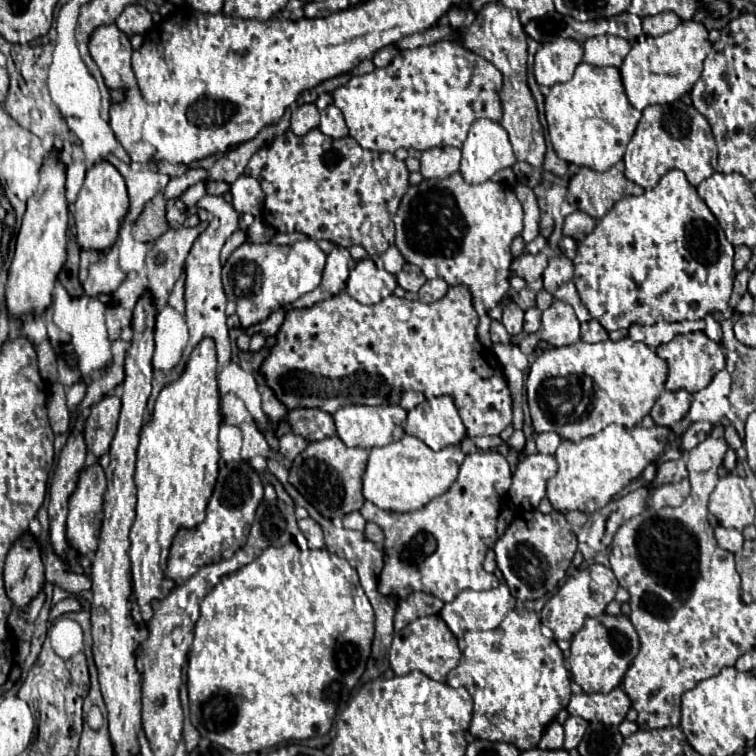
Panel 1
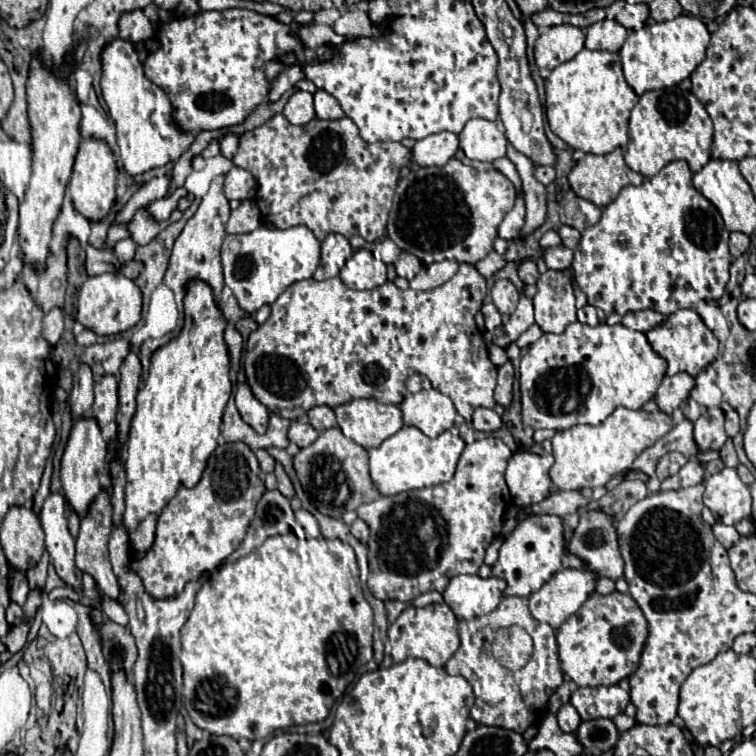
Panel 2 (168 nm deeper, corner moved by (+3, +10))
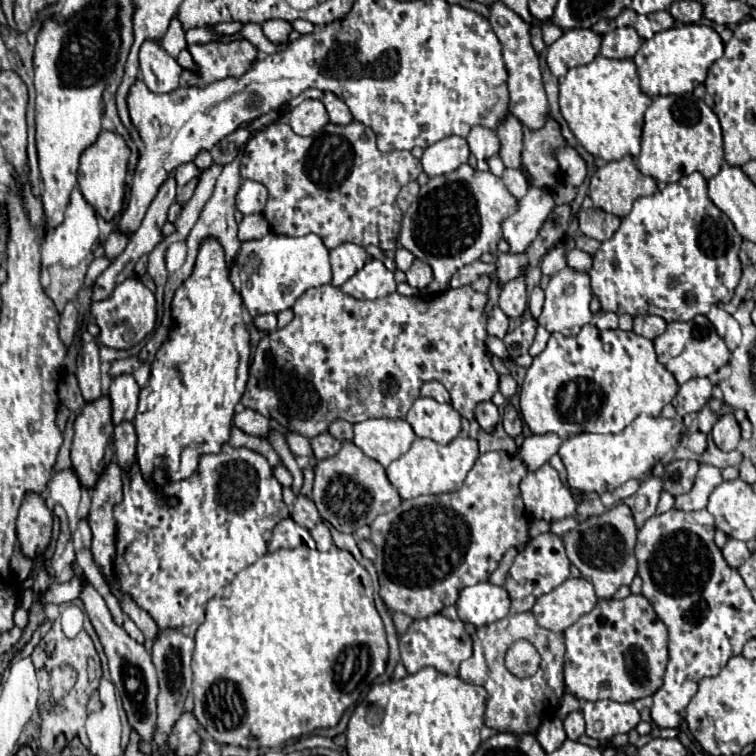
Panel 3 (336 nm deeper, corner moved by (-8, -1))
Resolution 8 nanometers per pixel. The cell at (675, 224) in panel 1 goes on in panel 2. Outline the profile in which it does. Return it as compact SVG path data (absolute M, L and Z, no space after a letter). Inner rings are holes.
M683 160L681 162L671 162L659 174L655 174L653 178L645 178L643 184L639 184L639 186L625 186L619 192L619 196L609 206L603 208L601 220L595 226L589 226L587 230L583 230L583 236L581 236L581 242L579 242L577 250L575 250L575 260L573 260L571 268L573 268L573 274L575 274L575 280L579 284L579 288L587 294L587 300L589 300L591 306L601 308L605 314L617 312L617 314L623 316L629 310L635 312L635 310L651 308L655 312L661 312L661 314L669 316L671 312L675 312L679 308L697 308L697 304L701 300L719 300L723 296L725 284L729 280L729 266L733 262L733 258L729 254L729 230L725 228L719 210L701 192L697 192L693 188L691 178L693 178L693 172L689 170L689 166Z

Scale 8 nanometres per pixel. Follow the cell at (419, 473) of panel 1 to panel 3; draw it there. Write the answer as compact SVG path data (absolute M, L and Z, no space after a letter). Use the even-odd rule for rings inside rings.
M456 437L448 445L438 445L432 439L414 439L408 453L392 461L386 467L390 483L398 489L400 499L414 499L420 495L438 495L452 493L464 485L466 473L472 469L472 463L478 459L478 443L470 437Z

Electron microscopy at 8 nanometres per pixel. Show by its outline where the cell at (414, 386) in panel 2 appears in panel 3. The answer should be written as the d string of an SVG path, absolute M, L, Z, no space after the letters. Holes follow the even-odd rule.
M428 381L428 383L424 383L424 385L422 385L422 397L432 397L432 399L436 399L436 401L440 401L440 403L448 403L448 401L450 401L446 387L444 387L442 383L438 383L438 381Z

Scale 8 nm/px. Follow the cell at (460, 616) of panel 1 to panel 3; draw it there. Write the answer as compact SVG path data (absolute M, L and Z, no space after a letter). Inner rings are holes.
M484 581L472 587L464 587L464 591L460 591L456 609L464 623L482 627L504 619L510 613L510 597L504 587Z

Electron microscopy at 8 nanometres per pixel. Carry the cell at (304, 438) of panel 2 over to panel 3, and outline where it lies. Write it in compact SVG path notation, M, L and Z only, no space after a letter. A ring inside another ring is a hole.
M320 433L320 435L312 437L310 439L310 445L312 445L312 451L314 451L314 457L316 459L332 457L340 449L340 441L334 439L330 433Z

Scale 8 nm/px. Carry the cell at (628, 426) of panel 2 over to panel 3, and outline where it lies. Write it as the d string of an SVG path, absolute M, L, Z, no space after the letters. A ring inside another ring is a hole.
M638 415L622 433L618 435L594 435L580 433L566 439L558 451L568 471L568 487L582 493L606 493L614 491L628 479L638 479L650 471L658 461L674 451L682 437L682 421L666 417Z

